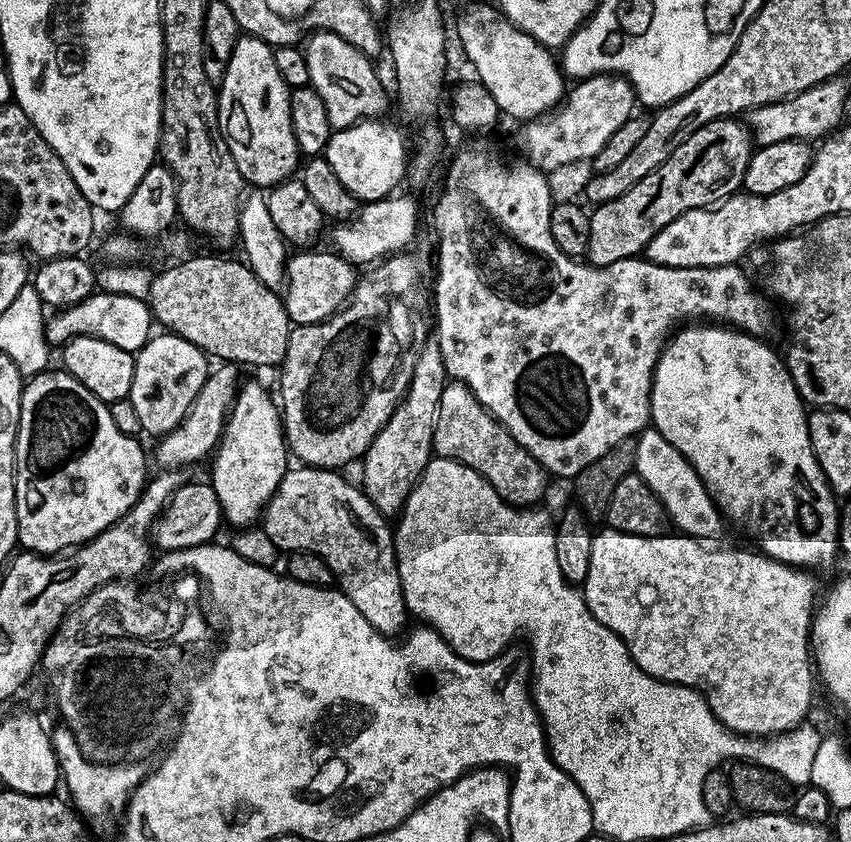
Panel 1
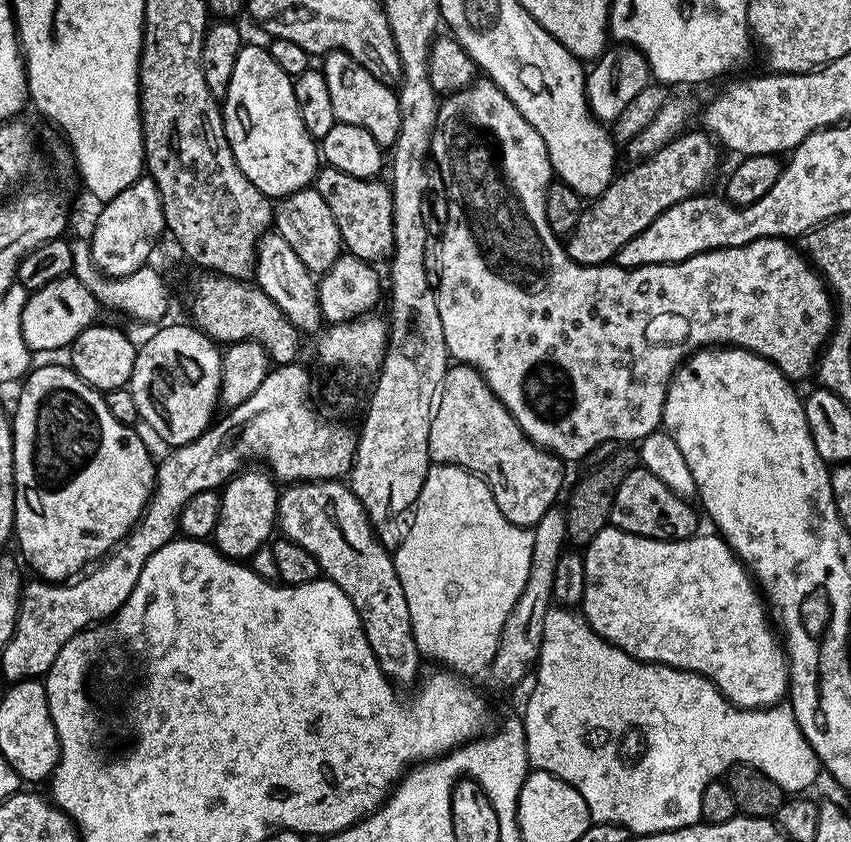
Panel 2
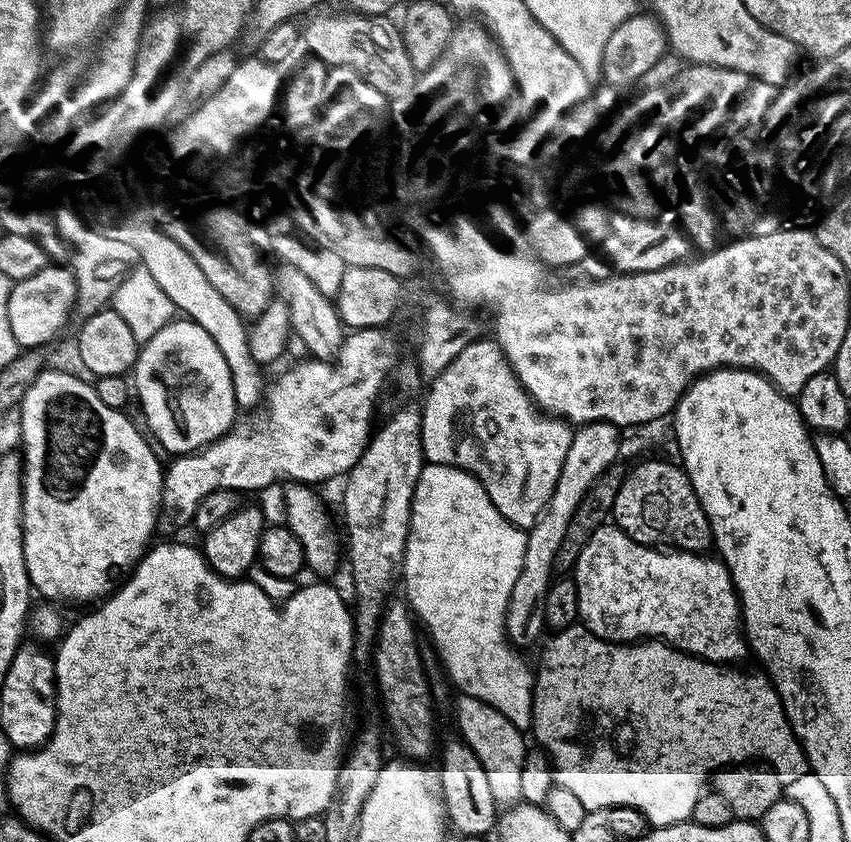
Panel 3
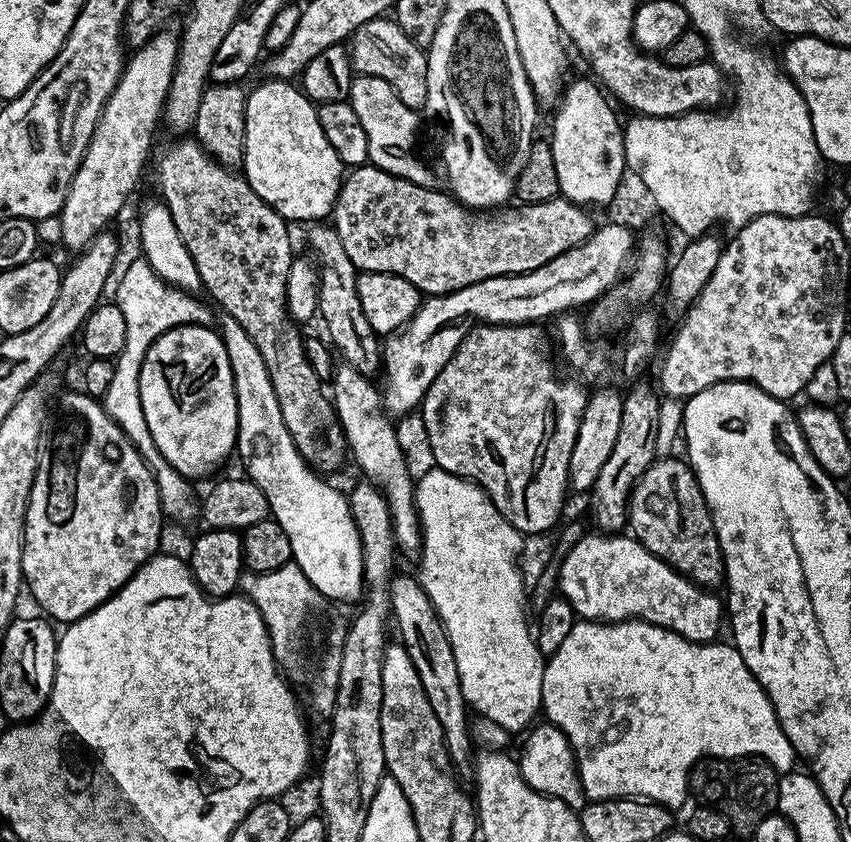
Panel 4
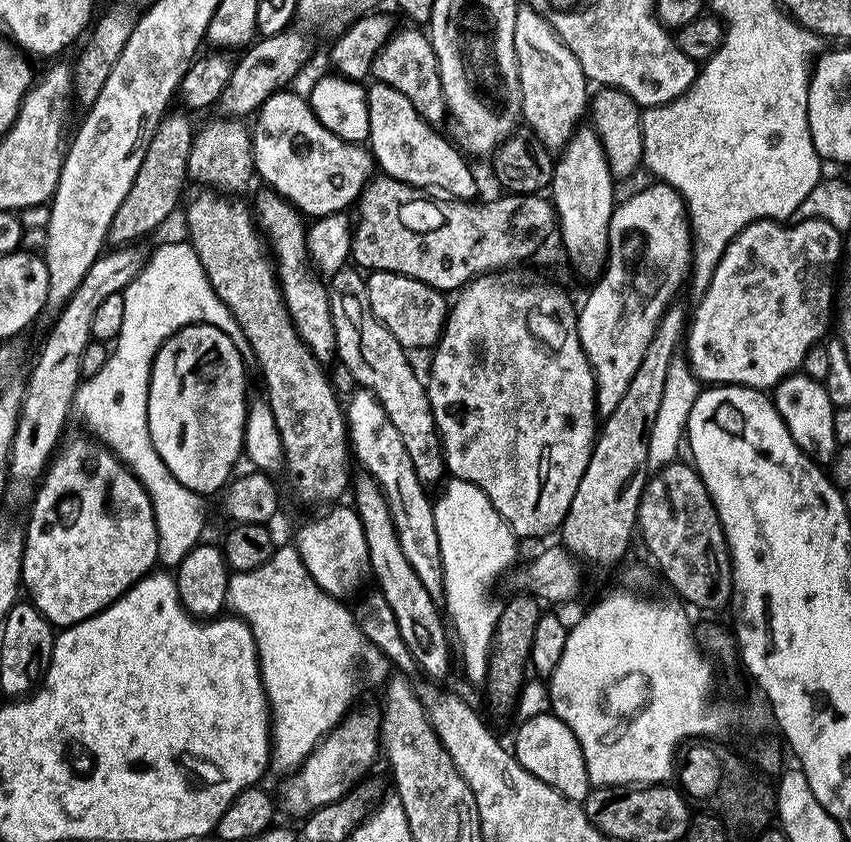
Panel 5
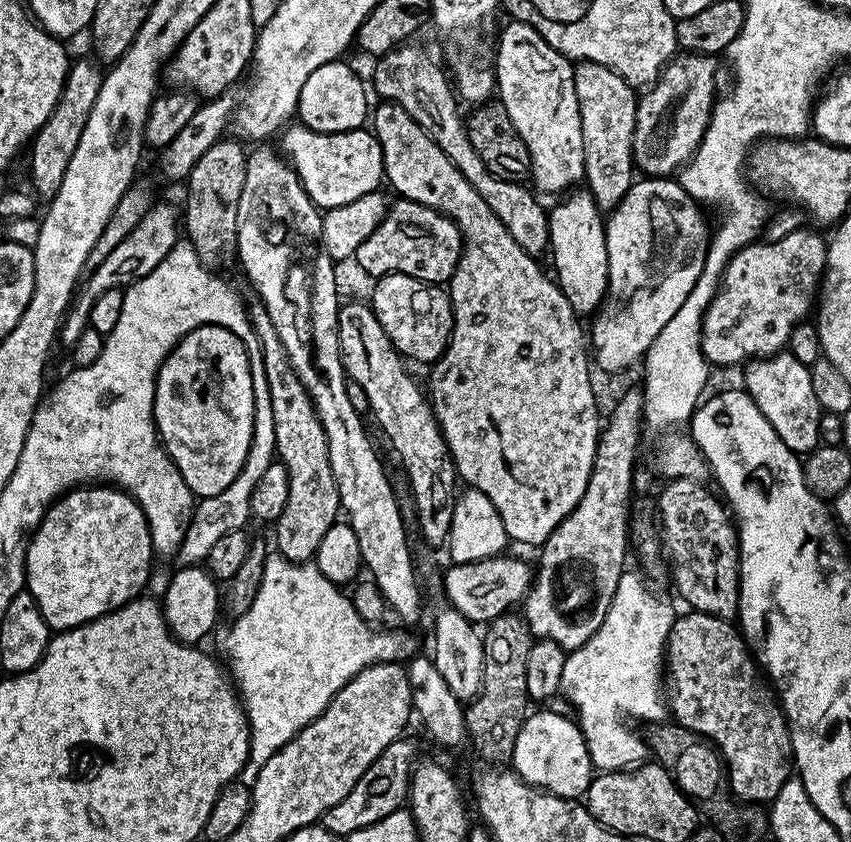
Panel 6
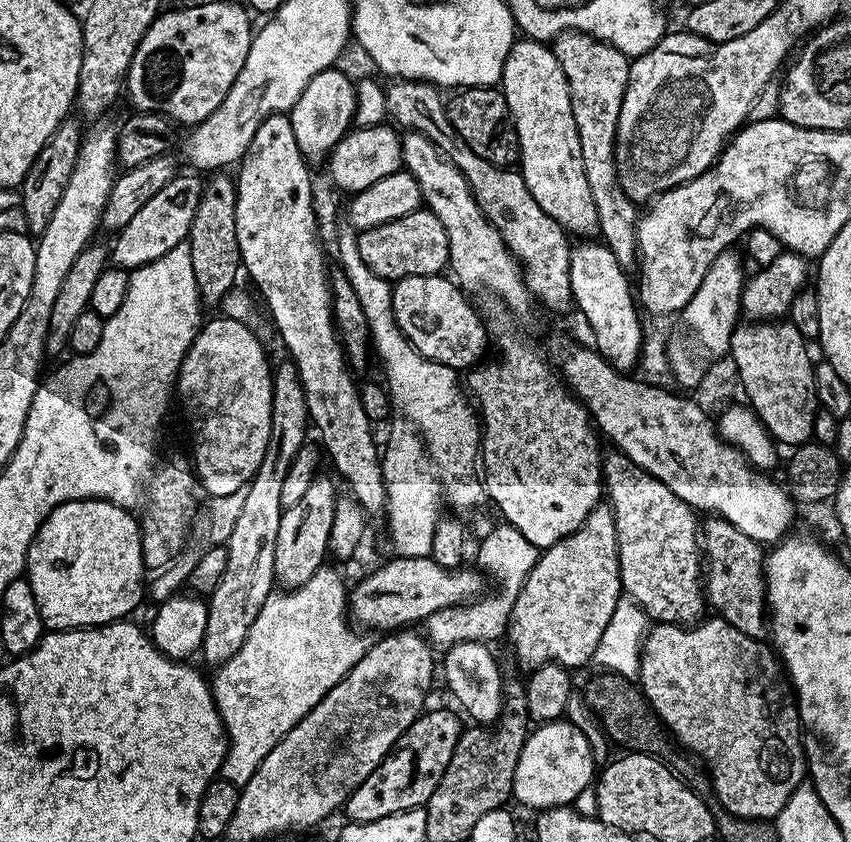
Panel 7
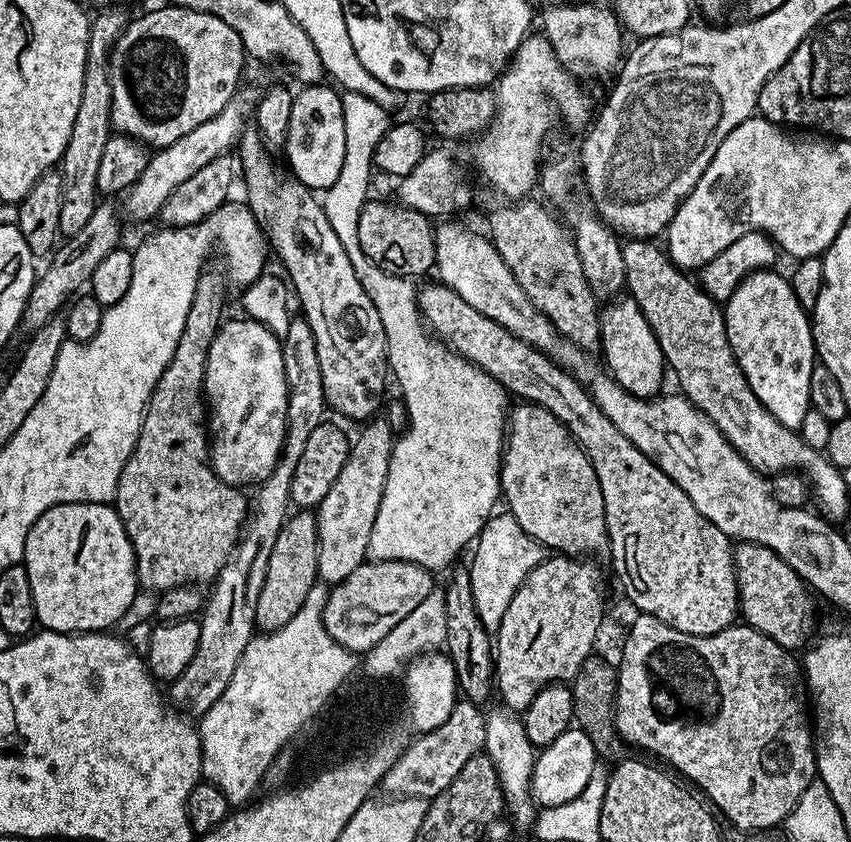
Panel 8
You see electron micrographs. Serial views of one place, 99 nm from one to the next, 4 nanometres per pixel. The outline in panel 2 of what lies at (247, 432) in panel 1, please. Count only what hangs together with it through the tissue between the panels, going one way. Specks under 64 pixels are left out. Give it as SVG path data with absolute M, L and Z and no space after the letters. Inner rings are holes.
M248 466L237 472L219 495L220 513L214 531L216 549L231 560L247 561L269 543L271 532L277 531L280 510L277 481L267 471L259 472L256 466Z

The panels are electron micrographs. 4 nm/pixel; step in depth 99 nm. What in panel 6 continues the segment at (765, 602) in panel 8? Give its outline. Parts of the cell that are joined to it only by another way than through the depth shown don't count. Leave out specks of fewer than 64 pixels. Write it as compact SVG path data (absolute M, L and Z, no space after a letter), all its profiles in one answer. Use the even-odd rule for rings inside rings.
M682 479L668 480L665 485L665 488L660 492L660 524L658 520L658 536L662 541L662 552L666 557L666 564L670 569L670 576L672 572L672 580L676 583L677 594L688 603L687 607L689 609L697 612L705 612L711 616L717 616L720 620L735 621L738 616L738 605L740 603L740 550L738 547L736 525L733 517L730 515L729 509L725 507L719 499L716 501L715 498L703 488L705 485L701 483L701 481Z

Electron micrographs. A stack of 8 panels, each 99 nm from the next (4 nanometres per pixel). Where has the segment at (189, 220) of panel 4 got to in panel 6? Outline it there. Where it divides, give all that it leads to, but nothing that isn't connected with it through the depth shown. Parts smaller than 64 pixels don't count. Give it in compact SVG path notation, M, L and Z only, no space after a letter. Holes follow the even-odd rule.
M253 304L248 308L248 316L264 352L266 377L269 379L270 399L273 402L275 455L280 463L288 468L289 496L285 509L274 522L274 548L290 562L302 564L315 557L322 538L325 538L326 532L337 523L342 512L340 495L334 482L334 470L330 470L326 430L322 428L310 394L306 386L302 386L300 376L290 362L286 346L282 346L282 338L278 338L274 322L270 322L270 314L266 314L263 304Z

